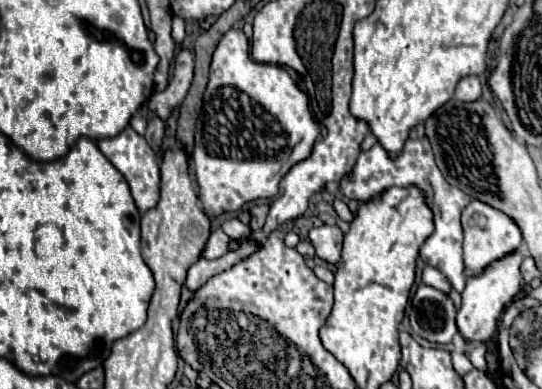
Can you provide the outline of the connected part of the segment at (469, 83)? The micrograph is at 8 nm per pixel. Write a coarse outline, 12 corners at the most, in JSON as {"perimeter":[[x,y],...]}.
{"perimeter":[[463,77],[457,83],[455,99],[471,103],[481,99],[477,77]]}

